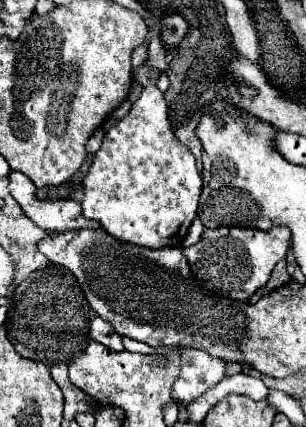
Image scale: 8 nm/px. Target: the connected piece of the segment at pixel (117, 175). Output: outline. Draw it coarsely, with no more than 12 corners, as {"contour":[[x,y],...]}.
{"contour":[[149,80],[105,134],[83,216],[181,246],[201,186]]}

